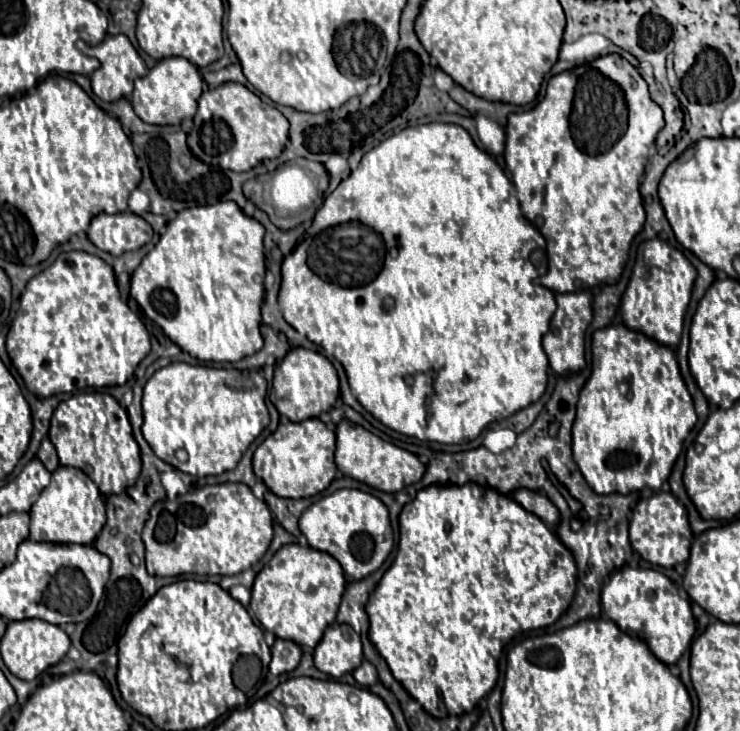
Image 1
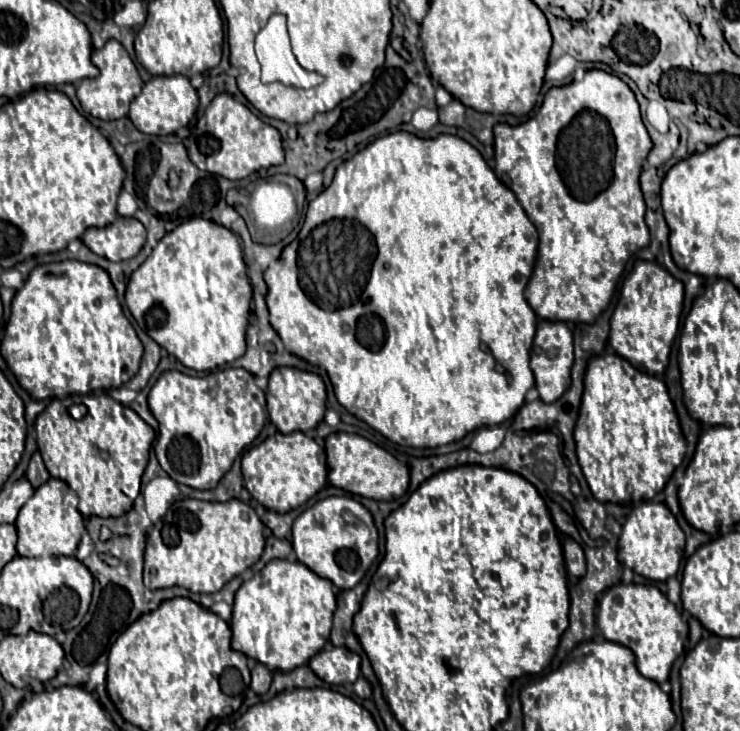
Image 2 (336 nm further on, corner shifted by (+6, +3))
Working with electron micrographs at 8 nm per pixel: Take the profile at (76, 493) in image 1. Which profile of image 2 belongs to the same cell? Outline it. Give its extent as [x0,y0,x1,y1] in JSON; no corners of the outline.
[15,478,83,556]

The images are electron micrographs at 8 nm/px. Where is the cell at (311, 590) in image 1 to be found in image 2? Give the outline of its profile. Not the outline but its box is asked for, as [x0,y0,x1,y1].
[231,560,335,672]

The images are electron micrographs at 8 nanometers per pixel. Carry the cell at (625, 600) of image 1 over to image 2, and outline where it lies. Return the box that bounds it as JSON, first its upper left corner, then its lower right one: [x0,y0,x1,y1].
[597,584,687,684]

